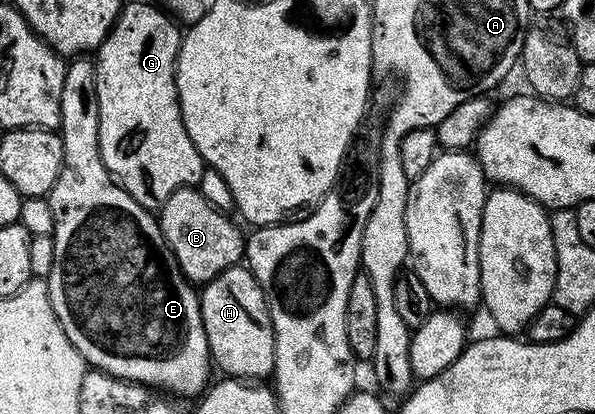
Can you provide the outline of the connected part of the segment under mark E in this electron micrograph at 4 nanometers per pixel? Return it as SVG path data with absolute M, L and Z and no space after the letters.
M76 58L64 69L64 81L62 82L62 102L60 103L60 137L64 140L64 169L58 174L58 182L54 182L47 199L50 202L50 210L54 210L54 230L52 231L54 258L53 265L46 277L48 282L48 297L50 306L74 350L82 354L85 365L93 369L110 374L119 380L128 380L132 384L139 384L149 390L165 388L173 397L196 396L209 387L208 368L210 369L210 357L208 354L208 339L200 313L200 292L189 281L184 279L180 267L176 261L176 255L168 248L164 241L164 235L160 229L160 221L149 209L143 208L126 190L114 182L114 177L106 170L106 166L100 157L98 146L98 94L96 93L96 65L90 58Z

